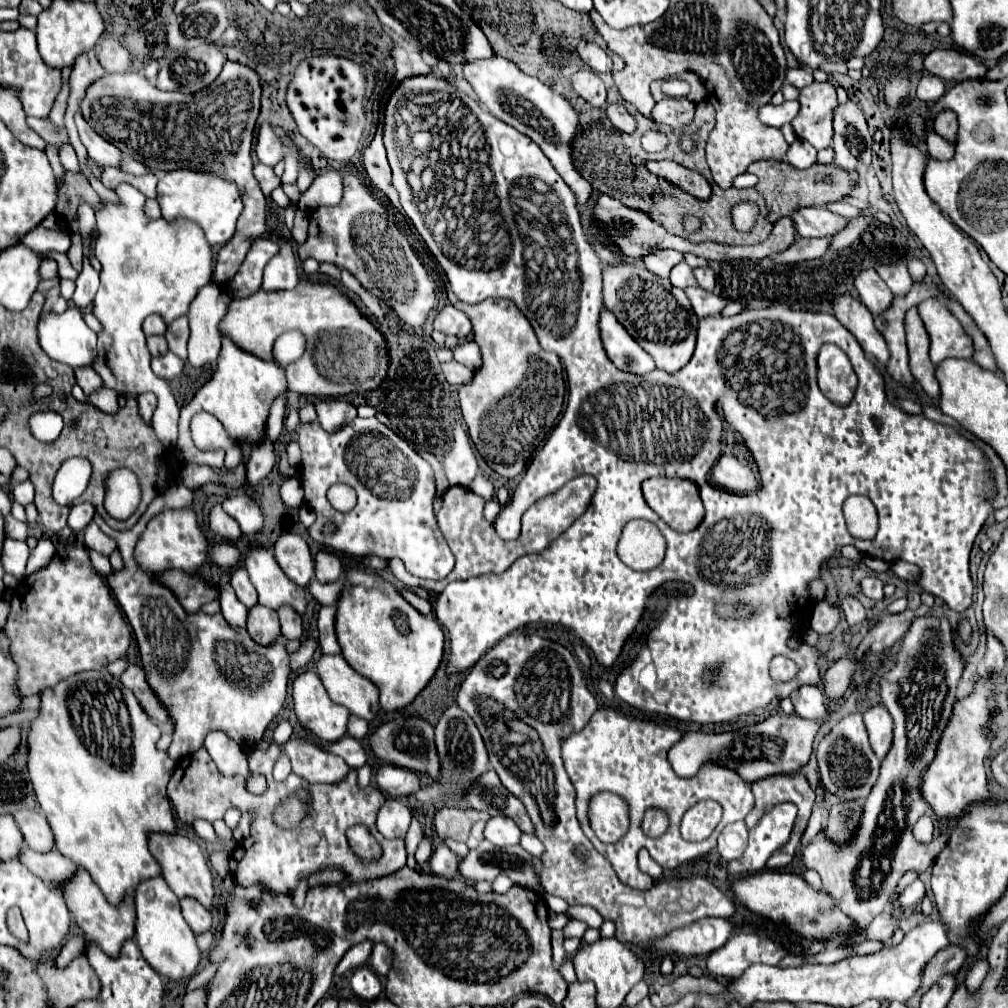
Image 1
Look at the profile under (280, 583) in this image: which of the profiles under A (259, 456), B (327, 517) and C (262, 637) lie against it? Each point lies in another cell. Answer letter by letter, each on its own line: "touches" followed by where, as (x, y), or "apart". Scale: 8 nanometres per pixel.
A: apart
B: apart
C: touches (267, 607)

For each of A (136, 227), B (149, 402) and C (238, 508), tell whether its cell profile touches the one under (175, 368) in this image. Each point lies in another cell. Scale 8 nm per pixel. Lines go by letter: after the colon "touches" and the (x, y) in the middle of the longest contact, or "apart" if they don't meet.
A: touches (155, 373)
B: apart
C: apart

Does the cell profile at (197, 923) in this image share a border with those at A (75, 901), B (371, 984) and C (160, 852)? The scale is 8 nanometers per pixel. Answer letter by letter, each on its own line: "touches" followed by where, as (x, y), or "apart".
A: apart
B: apart
C: touches (197, 901)

